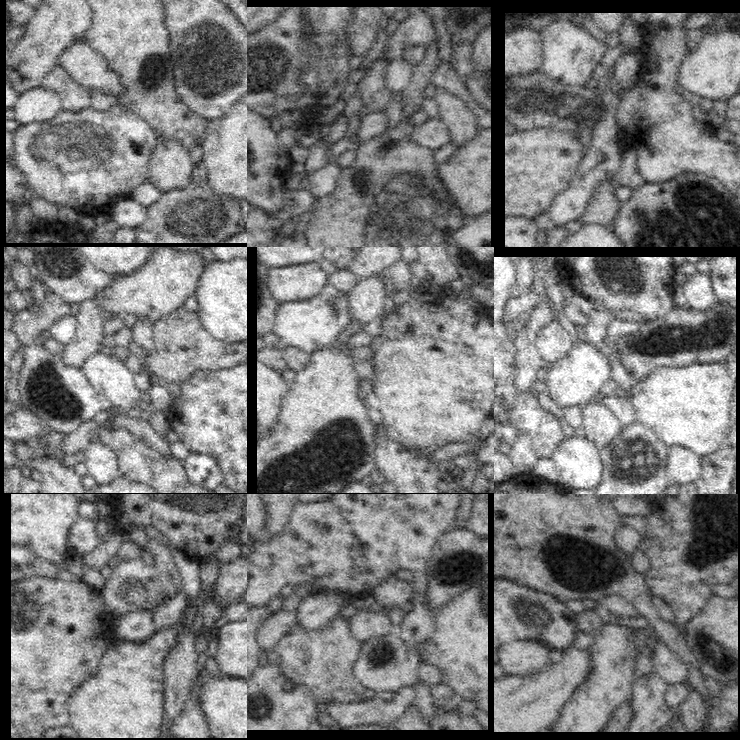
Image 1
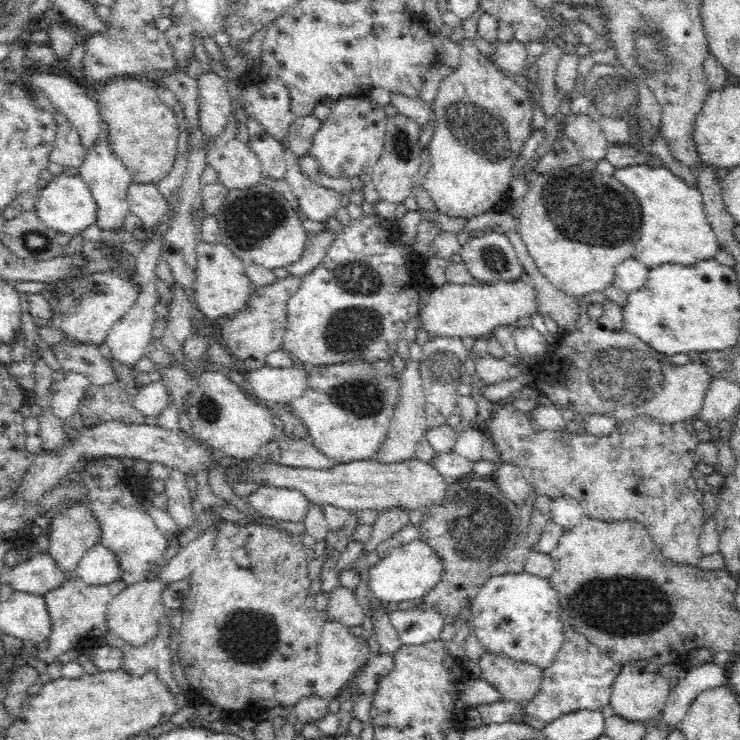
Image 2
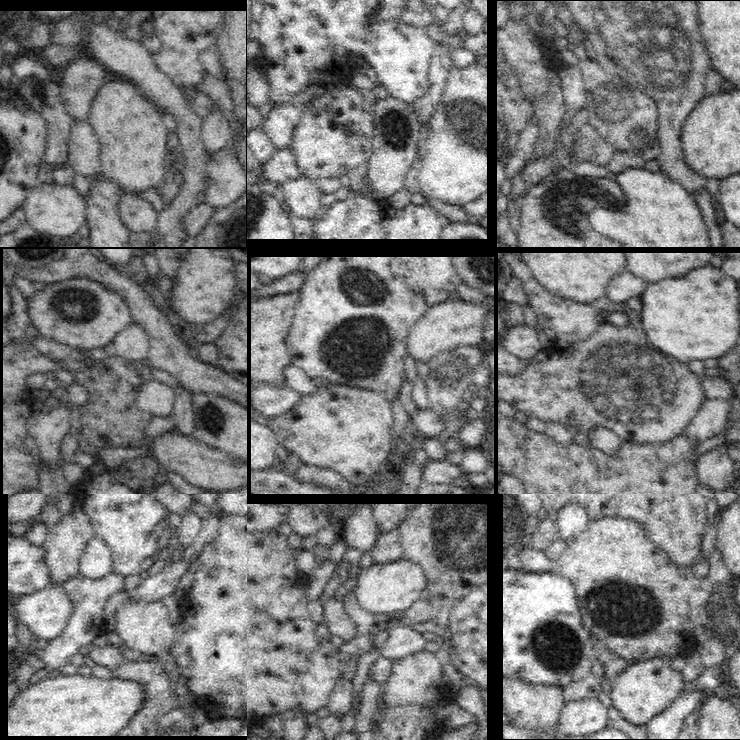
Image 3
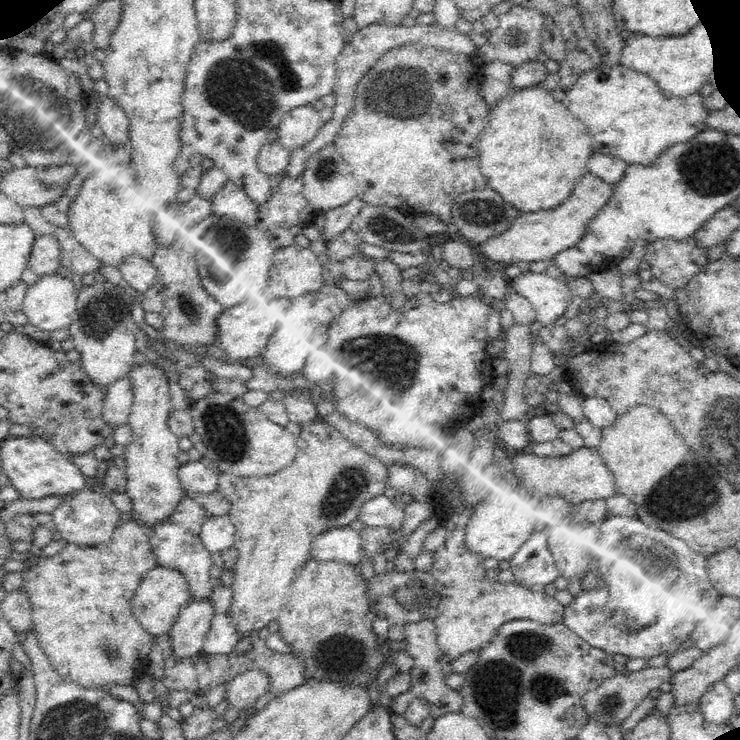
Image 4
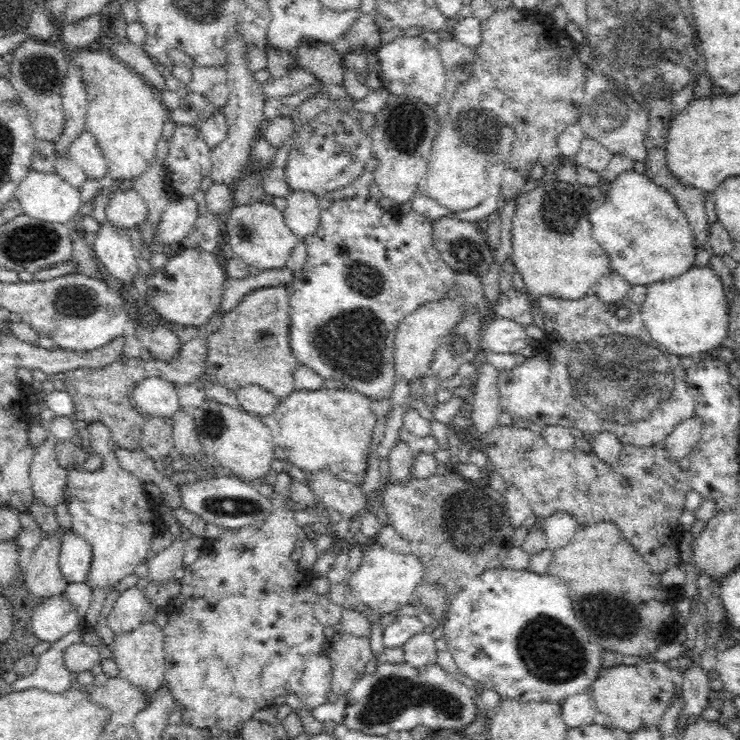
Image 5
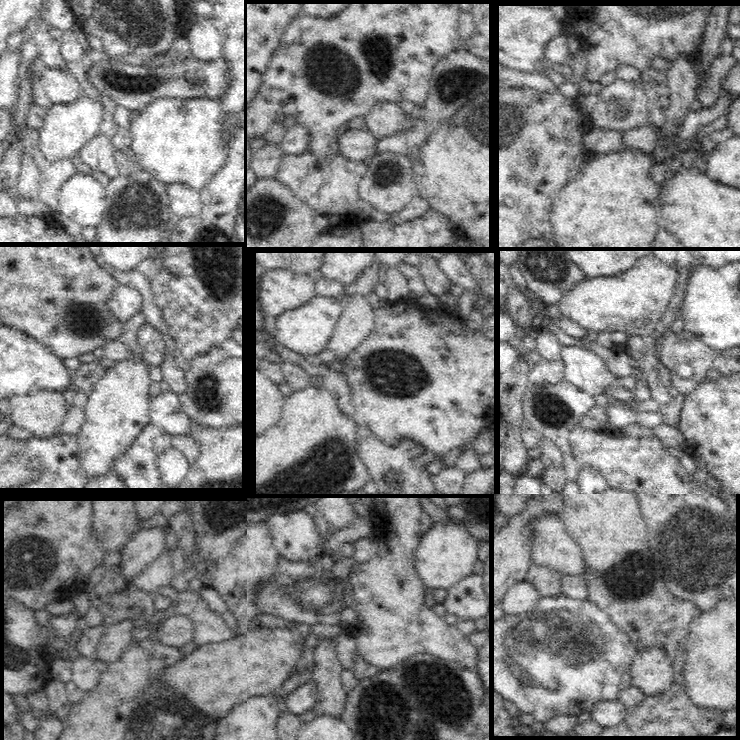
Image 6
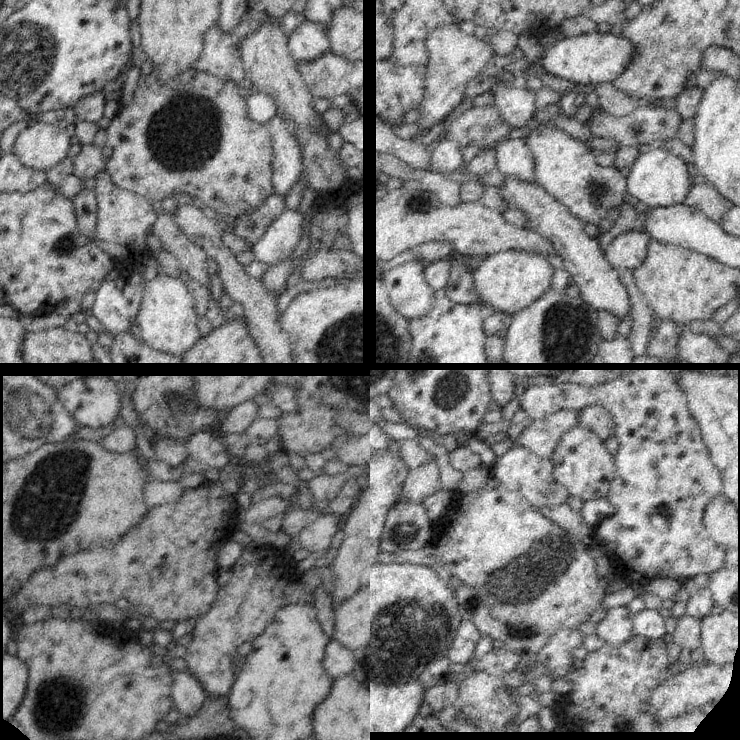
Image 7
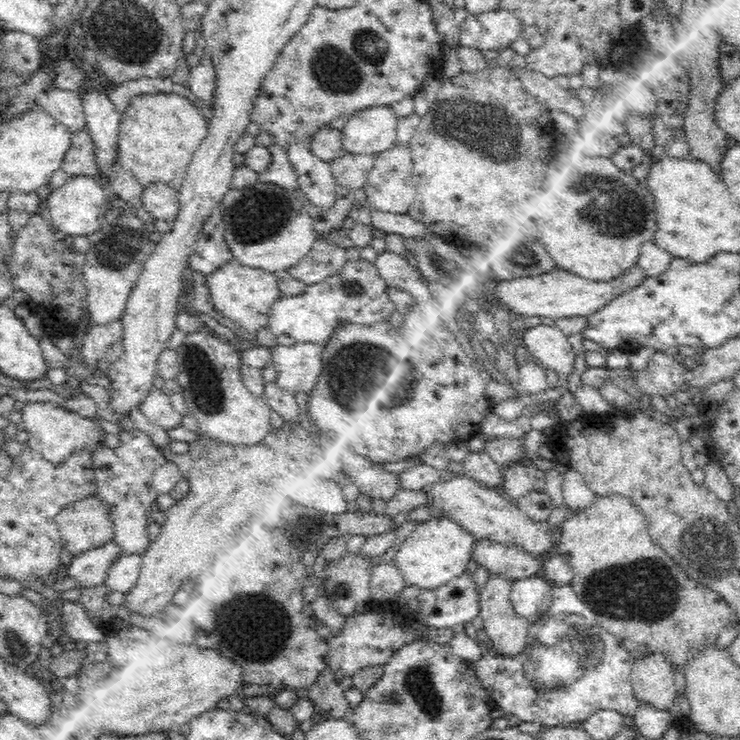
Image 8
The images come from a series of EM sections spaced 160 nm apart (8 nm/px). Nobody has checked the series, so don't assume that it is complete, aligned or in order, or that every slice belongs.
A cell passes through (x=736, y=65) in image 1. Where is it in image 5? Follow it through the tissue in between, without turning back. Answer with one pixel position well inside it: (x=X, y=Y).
(x=385, y=582)

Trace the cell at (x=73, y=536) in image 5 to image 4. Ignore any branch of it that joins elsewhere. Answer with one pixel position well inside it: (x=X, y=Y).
(x=222, y=637)

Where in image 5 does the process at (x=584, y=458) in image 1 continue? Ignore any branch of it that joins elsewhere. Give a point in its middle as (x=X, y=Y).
(x=45, y=196)

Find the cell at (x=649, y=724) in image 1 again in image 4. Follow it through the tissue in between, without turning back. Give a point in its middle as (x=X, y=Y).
(x=176, y=542)

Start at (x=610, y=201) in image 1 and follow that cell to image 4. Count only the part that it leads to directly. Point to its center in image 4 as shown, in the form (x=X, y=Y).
(x=429, y=679)

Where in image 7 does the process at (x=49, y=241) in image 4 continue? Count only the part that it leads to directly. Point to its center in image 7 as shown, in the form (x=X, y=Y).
(x=704, y=199)

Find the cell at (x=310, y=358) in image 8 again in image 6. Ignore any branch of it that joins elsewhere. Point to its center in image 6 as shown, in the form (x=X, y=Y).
(x=359, y=317)

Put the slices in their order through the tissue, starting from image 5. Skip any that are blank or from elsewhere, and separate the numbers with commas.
5, 3, 2, 7, 8, 4, 6, 1

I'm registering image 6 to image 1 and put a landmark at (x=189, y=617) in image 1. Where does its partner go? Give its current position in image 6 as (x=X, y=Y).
(x=678, y=132)

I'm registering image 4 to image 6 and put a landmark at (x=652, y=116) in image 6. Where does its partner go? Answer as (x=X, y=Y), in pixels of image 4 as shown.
(x=547, y=35)

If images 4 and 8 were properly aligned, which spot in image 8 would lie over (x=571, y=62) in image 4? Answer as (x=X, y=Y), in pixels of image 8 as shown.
(x=663, y=140)

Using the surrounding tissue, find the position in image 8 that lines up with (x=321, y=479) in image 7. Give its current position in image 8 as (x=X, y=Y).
(x=489, y=364)

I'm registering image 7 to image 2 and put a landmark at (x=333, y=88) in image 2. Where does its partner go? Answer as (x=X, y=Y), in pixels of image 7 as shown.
(x=634, y=460)

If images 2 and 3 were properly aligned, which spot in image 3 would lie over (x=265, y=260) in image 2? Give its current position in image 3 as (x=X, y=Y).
(x=269, y=270)

